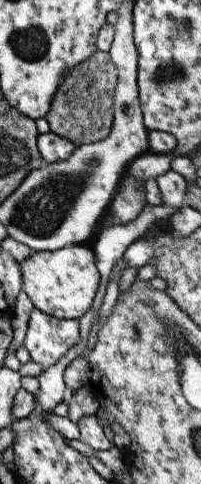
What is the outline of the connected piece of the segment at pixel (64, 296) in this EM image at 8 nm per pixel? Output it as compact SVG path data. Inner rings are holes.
M85 244L66 246L58 250L38 250L30 253L30 256L20 263L22 275L22 290L31 298L34 307L43 313L53 315L61 319L78 320L91 307L97 289L101 285L100 273L96 266L94 250Z

